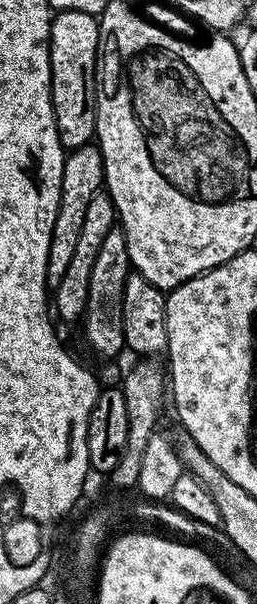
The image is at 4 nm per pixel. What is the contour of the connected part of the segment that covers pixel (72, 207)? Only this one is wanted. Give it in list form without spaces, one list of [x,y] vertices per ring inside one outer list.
[[[89,144],[77,150],[67,151],[62,172],[62,188],[60,189],[60,203],[54,220],[54,228],[50,236],[50,252],[46,260],[48,269],[48,285],[54,288],[62,280],[70,259],[74,257],[74,248],[78,244],[78,235],[82,232],[82,223],[90,200],[101,193],[104,186],[104,161],[99,146]]]

